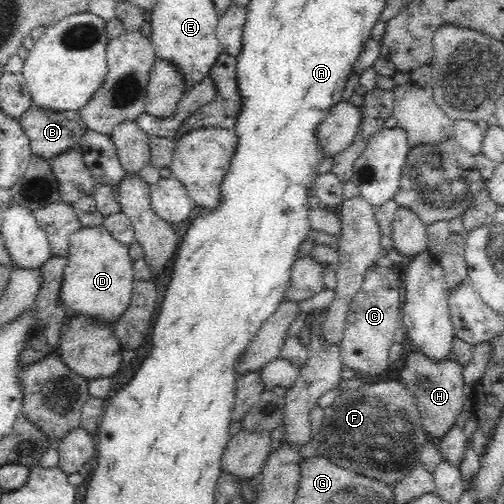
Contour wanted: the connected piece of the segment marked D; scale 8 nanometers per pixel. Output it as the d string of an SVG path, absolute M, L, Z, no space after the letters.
M104 225L83 226L70 235L69 243L68 264L64 268L64 282L60 286L61 300L69 309L70 316L80 314L97 322L108 322L113 325L128 309L134 291L134 260L130 256L129 245L116 240Z

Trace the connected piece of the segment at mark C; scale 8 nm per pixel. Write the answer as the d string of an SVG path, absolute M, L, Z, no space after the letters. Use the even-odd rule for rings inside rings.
M374 265L366 272L360 290L350 302L347 326L339 347L342 351L342 363L355 370L360 377L381 374L390 366L389 350L393 345L392 340L402 327L401 294L404 293L398 269Z

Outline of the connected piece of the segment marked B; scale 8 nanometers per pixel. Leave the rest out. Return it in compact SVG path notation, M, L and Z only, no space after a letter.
M32 105L19 119L20 125L30 139L33 154L49 161L80 144L80 138L89 130L78 111L53 111Z

